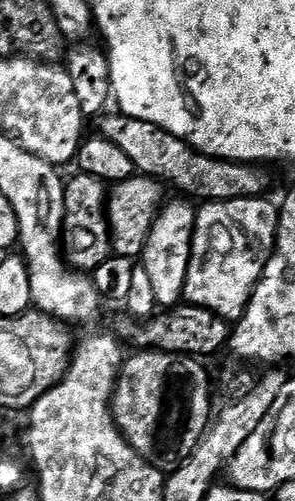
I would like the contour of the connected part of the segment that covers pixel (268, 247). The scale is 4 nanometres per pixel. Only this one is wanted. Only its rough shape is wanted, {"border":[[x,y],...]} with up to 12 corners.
{"border":[[267,197],[198,208],[183,290],[228,321],[275,251]]}

